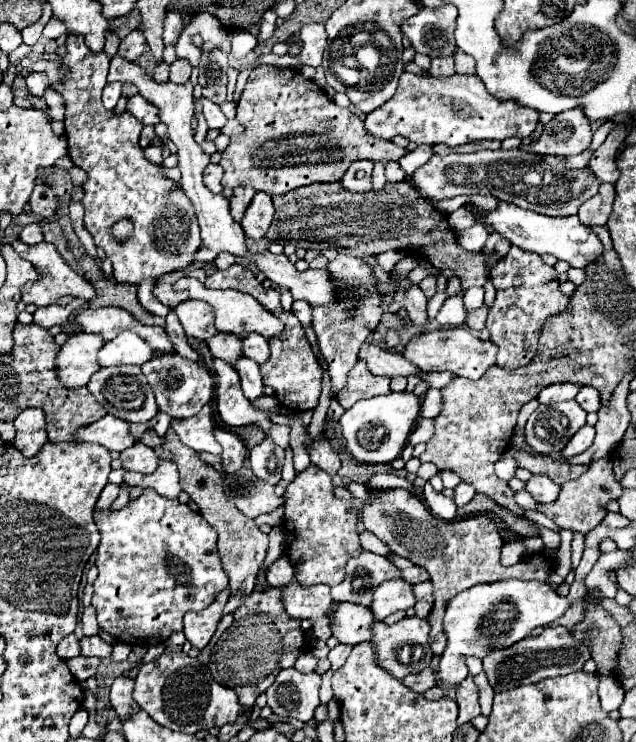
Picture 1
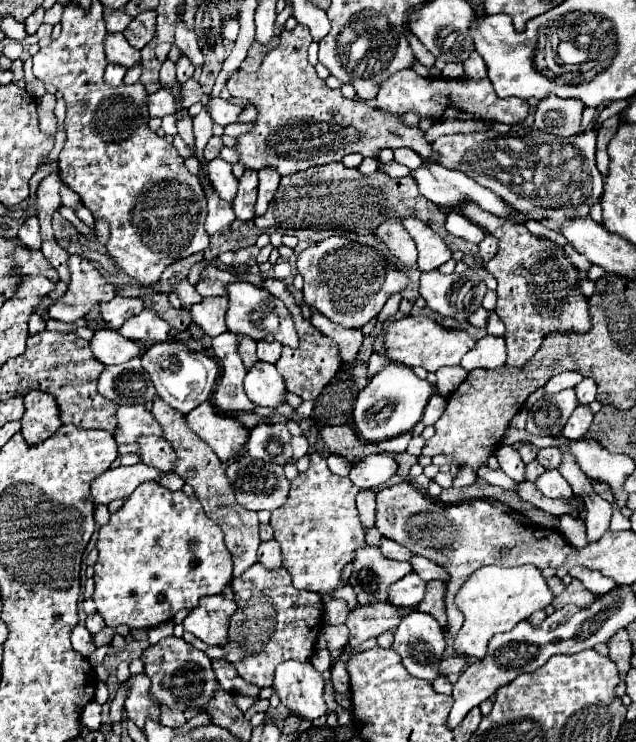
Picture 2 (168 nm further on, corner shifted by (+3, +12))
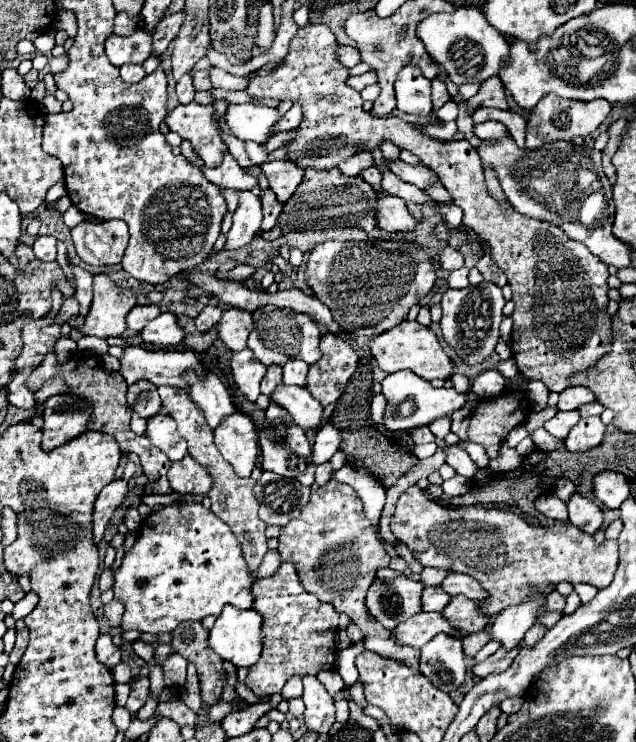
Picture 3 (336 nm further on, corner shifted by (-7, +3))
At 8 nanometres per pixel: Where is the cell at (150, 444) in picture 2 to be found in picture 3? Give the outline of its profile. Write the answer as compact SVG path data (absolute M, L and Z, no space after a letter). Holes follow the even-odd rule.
M184 455L184 459L174 461L170 465L168 481L176 493L192 495L206 495L212 485L212 477L208 475L208 471L198 465L190 455Z

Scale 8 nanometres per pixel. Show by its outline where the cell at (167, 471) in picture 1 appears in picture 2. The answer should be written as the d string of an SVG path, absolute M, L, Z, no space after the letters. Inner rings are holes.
M134 464L134 466L120 466L116 470L108 470L98 480L94 480L90 494L94 504L108 506L112 500L128 498L142 482L158 480L162 472L156 468L150 468L146 464Z

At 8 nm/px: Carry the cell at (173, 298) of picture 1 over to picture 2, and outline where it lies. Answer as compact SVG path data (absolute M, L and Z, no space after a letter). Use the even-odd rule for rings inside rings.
M188 280L176 282L174 288L176 288L176 292L178 292L178 296L180 296L180 300L182 300L182 304L184 304L186 310L190 310L194 304L198 304L202 300L202 296L196 292L194 286L188 284Z

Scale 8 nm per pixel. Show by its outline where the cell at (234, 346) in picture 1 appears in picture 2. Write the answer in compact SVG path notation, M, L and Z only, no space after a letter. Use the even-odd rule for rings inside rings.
M238 336L240 338L240 356L244 360L244 366L250 370L256 362L258 362L258 356L256 356L256 340L250 340L248 336Z

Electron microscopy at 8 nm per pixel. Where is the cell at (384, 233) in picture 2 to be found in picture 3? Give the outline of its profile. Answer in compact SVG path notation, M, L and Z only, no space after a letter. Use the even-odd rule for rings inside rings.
M378 191L378 227L394 233L394 231L412 231L416 227L416 219L408 213L406 203L394 195Z

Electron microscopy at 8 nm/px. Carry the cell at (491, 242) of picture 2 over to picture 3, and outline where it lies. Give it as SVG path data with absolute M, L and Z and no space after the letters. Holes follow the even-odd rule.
M488 251L480 257L480 261L476 263L476 267L478 267L478 271L484 275L486 281L496 283L496 285L500 285L500 287L506 285L506 275L504 275L502 269L492 261L492 255L490 255Z

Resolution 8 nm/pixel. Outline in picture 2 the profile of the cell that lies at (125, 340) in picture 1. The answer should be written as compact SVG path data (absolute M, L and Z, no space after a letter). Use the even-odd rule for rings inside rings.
M144 308L138 316L126 320L118 332L128 340L134 340L144 346L152 346L156 342L168 340L170 324L166 324L154 310Z

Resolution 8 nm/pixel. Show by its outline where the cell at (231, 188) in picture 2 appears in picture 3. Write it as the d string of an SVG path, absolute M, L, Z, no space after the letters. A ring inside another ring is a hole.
M238 191L238 209L232 215L232 227L228 231L226 249L238 249L252 241L260 233L262 209L260 199L252 191Z

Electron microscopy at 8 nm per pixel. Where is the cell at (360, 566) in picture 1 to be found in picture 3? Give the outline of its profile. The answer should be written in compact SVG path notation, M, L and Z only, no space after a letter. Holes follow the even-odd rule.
M376 577L368 589L366 605L370 613L382 623L382 627L394 629L400 621L420 611L422 589L424 585L420 581L408 577L396 579Z

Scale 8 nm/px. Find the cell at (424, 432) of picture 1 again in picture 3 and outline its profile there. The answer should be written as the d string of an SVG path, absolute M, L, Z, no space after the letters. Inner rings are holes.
M440 417L440 419L436 419L436 421L430 425L430 431L432 431L436 437L444 439L444 437L450 433L450 417Z

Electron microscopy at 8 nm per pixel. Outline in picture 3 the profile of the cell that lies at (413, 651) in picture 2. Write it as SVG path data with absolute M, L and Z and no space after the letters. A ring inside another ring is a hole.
M438 633L420 649L418 669L442 691L458 689L466 677L462 641L448 637L448 633Z

